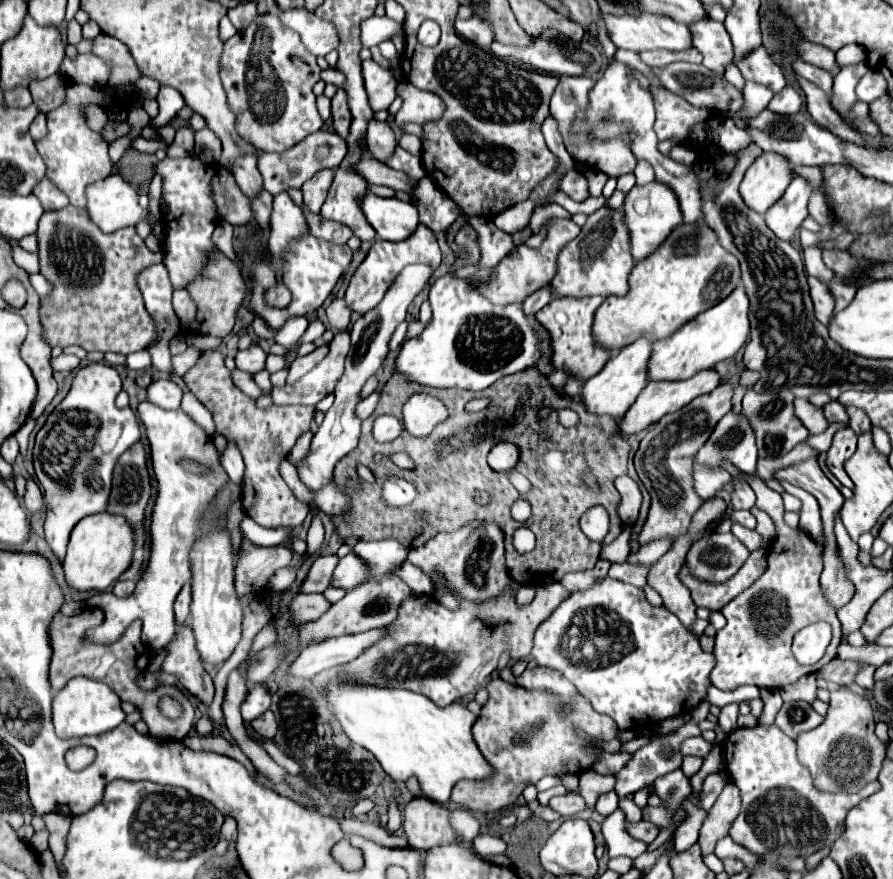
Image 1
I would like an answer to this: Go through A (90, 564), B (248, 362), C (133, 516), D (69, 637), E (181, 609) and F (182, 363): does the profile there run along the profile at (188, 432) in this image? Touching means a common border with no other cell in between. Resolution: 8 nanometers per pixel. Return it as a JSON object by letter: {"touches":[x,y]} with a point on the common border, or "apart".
{"A":{"touches":[100,591]},"B":"apart","C":{"touches":[149,447]},"D":{"touches":[121,635]},"E":{"touches":[174,602]},"F":"apart"}

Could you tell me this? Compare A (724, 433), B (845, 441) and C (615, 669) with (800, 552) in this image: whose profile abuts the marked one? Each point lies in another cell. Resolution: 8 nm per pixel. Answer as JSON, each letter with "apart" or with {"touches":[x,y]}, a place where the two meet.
{"A":{"touches":[735,467]},"B":"apart","C":{"touches":[712,668]}}

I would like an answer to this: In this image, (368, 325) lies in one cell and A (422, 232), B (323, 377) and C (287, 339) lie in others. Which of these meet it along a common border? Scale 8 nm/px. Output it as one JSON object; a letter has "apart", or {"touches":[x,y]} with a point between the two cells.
{"A":{"touches":[393,283]},"B":{"touches":[343,361]},"C":"apart"}

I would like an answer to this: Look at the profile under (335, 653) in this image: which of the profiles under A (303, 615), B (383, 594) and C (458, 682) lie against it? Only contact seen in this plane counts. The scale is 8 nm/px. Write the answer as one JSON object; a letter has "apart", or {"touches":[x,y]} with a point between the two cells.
{"A":"apart","B":{"touches":[345,633]},"C":{"touches":[357,657]}}

